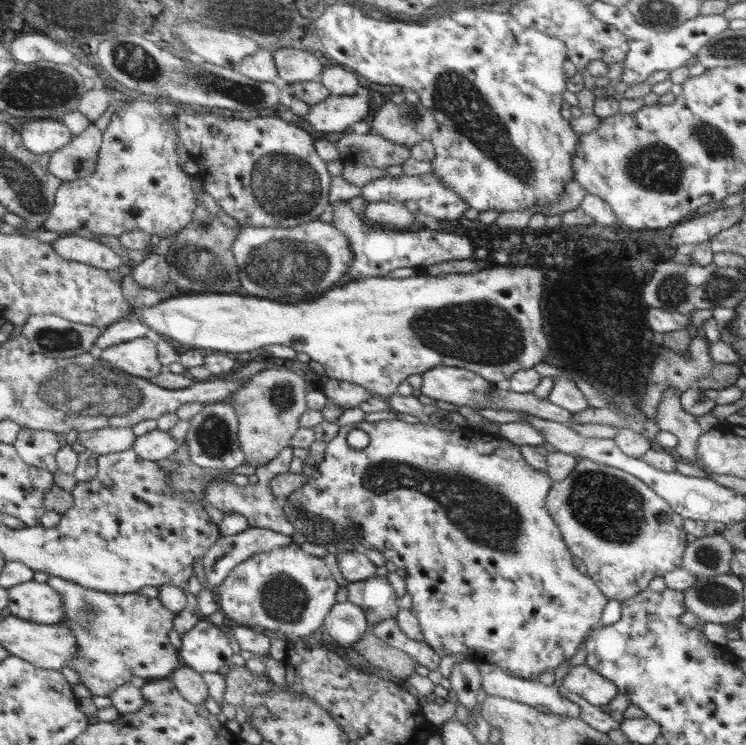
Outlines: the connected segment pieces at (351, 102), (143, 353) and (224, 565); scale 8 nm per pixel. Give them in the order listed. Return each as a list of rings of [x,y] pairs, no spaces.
[[[336,95],[317,105],[312,105],[308,122],[317,132],[349,132],[352,124],[362,122],[370,114],[368,96]]]
[[[137,338],[97,353],[116,367],[151,381],[165,370],[158,343],[151,338]]]
[[[250,527],[248,530],[235,535],[222,535],[206,558],[203,567],[210,586],[219,587],[224,584],[232,571],[252,555],[270,552],[278,547],[296,543],[292,536],[282,534],[268,528]]]

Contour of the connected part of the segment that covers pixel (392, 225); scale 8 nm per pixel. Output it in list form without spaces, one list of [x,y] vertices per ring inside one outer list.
[[[394,200],[369,203],[364,212],[368,224],[394,230],[413,229],[416,216],[408,210],[406,204]]]

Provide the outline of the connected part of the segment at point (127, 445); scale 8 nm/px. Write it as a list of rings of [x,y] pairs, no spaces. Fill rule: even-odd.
[[[106,428],[82,432],[78,437],[78,442],[91,451],[94,458],[108,453],[130,450],[138,439],[130,428]]]

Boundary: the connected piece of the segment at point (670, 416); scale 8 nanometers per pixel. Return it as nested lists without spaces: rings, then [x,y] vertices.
[[[674,387],[662,391],[662,399],[656,407],[656,416],[651,419],[660,431],[678,437],[678,444],[672,451],[677,459],[700,467],[696,462],[698,440],[715,432],[719,417],[710,414],[701,417],[688,414],[680,404],[680,395],[680,391]]]

